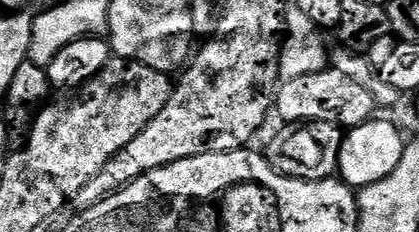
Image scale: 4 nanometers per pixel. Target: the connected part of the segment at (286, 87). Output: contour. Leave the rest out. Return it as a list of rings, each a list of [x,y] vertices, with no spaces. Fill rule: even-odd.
[[[326,67],[317,74],[305,74],[305,78],[283,80],[279,92],[275,95],[274,111],[279,111],[283,122],[301,124],[308,120],[313,122],[333,122],[344,130],[364,124],[366,120],[376,115],[377,103],[373,93],[353,82],[346,74],[341,74],[333,67]]]

